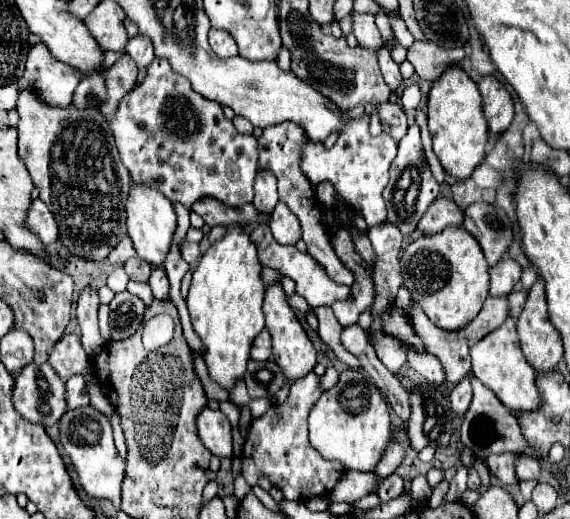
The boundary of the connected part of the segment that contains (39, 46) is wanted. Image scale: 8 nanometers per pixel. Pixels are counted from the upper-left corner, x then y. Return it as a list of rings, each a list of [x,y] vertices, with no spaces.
[[[36,43],[28,53],[26,71],[18,81],[18,91],[34,89],[42,103],[62,109],[72,103],[80,79],[82,75],[74,67],[54,59],[44,43]]]

